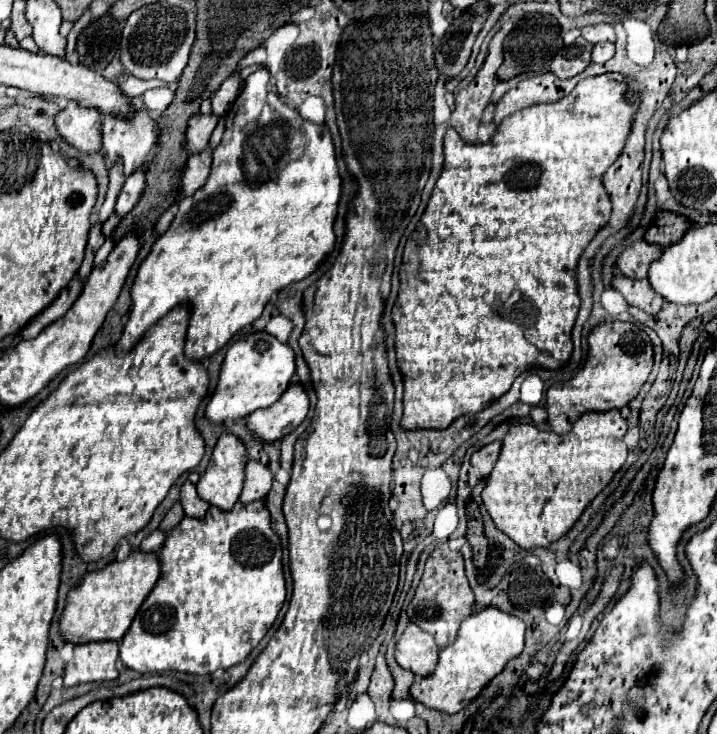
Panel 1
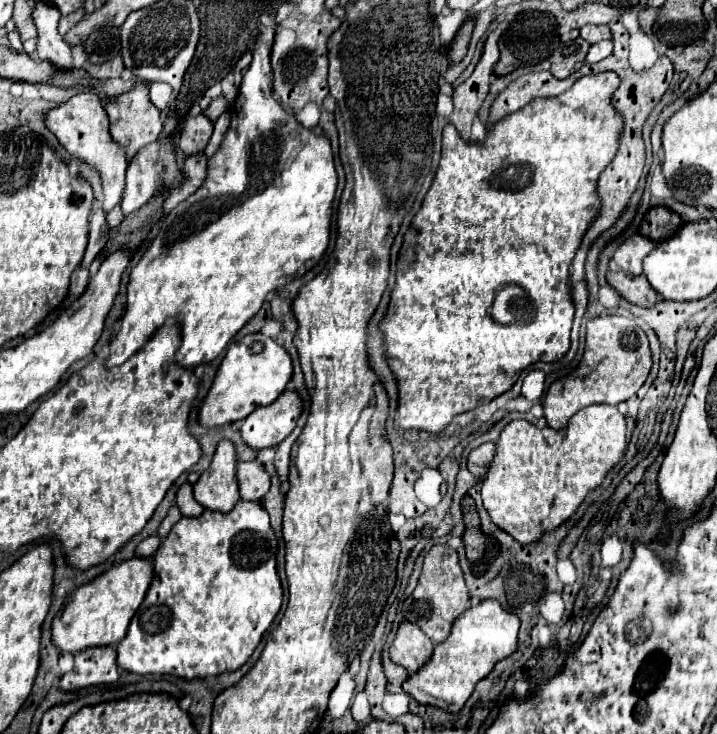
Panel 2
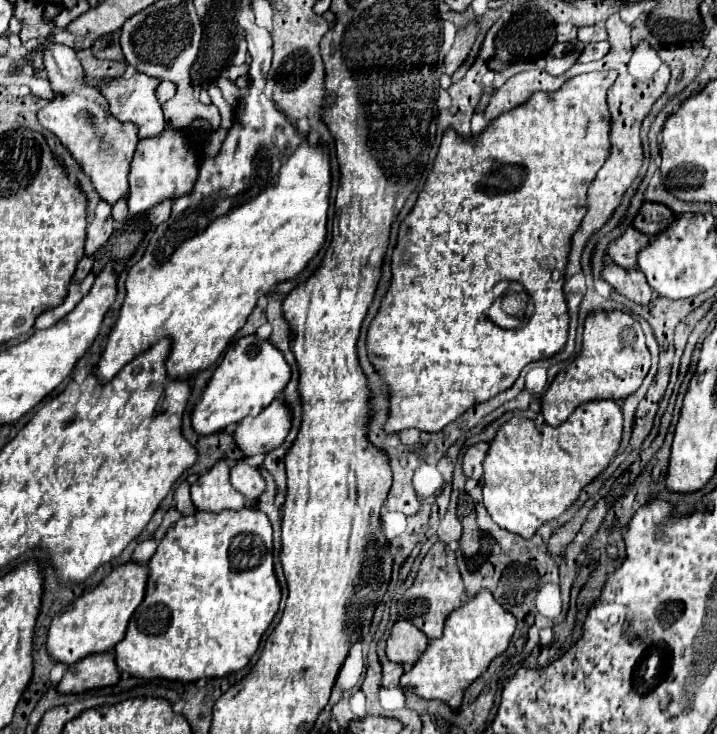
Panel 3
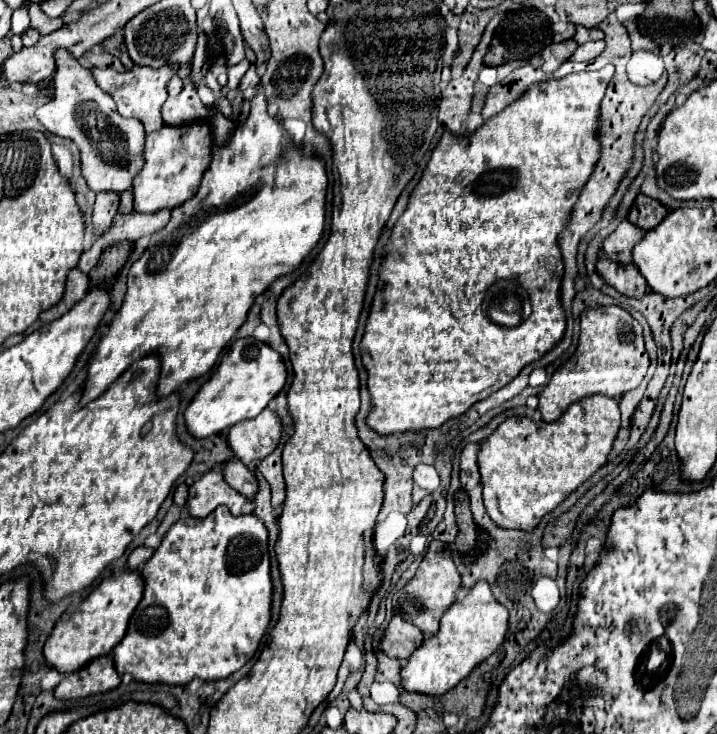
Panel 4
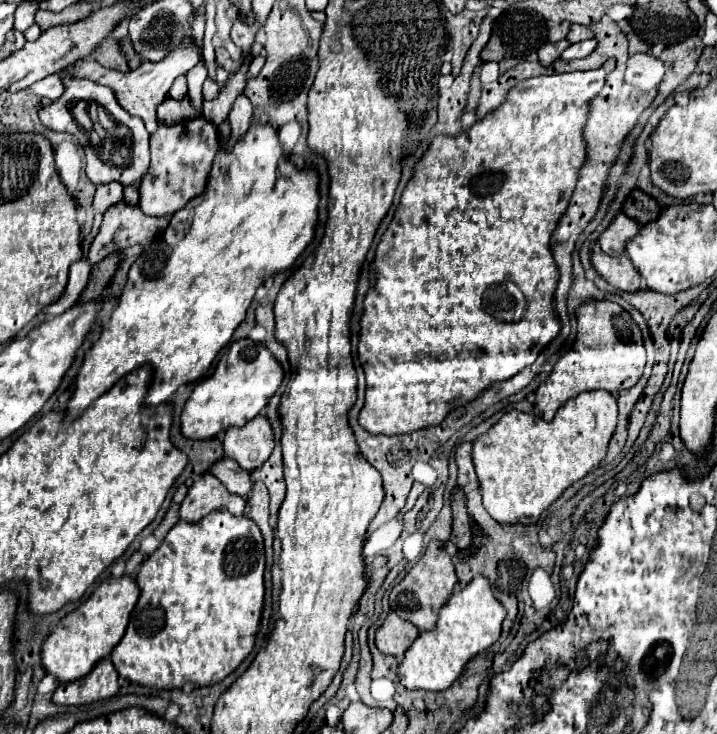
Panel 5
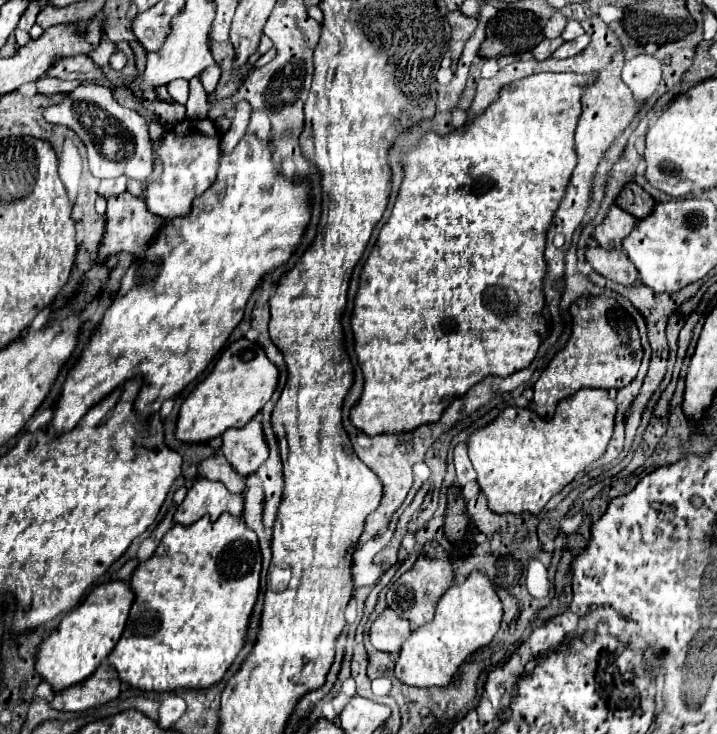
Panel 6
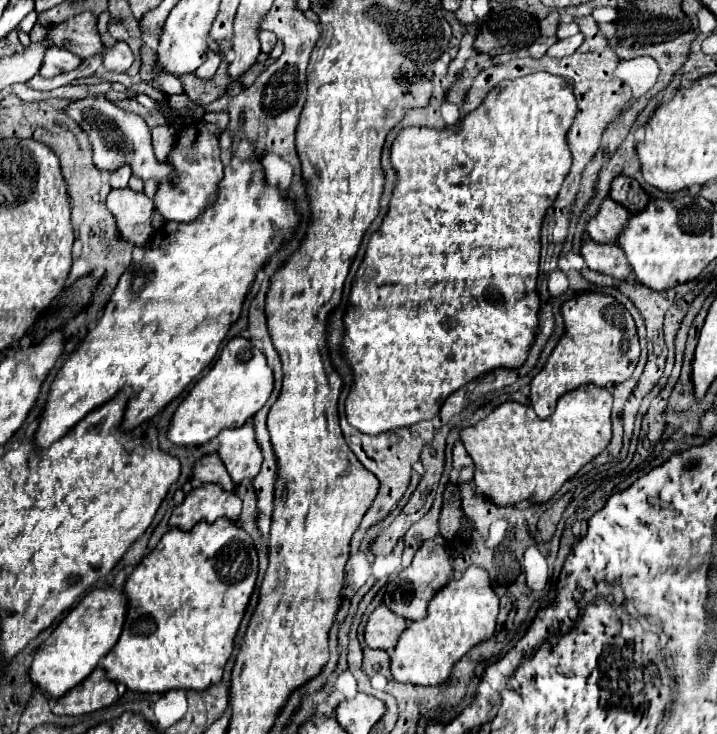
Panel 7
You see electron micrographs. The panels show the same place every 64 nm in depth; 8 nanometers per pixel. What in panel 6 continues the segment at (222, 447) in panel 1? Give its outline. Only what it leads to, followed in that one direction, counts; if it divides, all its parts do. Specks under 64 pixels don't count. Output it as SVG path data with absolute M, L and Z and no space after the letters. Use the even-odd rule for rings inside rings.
M198 480L186 494L184 502L176 508L174 522L188 526L200 520L202 516L210 516L214 522L222 512L232 516L240 516L244 508L244 500L240 494L228 492L224 484L212 480Z

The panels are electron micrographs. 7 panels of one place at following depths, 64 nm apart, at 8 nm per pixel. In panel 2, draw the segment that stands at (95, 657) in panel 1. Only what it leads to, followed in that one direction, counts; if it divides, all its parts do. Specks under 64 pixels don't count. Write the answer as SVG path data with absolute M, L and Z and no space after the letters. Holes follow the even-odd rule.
M88 648L74 656L74 668L60 678L60 688L74 692L88 686L112 684L118 680L114 648Z

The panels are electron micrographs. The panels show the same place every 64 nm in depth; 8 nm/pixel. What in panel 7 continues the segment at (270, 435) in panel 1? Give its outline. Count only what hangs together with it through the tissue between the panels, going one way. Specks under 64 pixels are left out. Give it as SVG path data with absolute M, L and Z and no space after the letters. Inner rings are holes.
M252 424L220 432L218 442L220 442L218 456L224 462L234 484L252 480L260 472L262 452L254 440Z

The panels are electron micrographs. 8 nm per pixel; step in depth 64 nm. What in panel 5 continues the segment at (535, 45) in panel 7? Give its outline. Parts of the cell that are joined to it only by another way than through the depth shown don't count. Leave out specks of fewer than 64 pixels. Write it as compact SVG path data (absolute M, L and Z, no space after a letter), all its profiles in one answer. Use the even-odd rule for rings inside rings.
M568 40L548 42L548 44L540 46L538 48L538 60L540 60L540 64L552 64L552 60L556 60L564 48L568 48Z

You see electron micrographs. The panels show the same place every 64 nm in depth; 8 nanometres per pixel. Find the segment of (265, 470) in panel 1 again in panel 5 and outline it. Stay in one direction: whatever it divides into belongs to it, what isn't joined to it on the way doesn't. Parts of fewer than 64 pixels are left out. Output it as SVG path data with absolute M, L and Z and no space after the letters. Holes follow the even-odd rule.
M222 458L222 460L214 462L214 464L208 468L208 472L214 474L230 492L248 498L248 492L252 490L252 488L250 488L250 486L252 486L252 484L250 484L250 474L244 472L234 460Z

